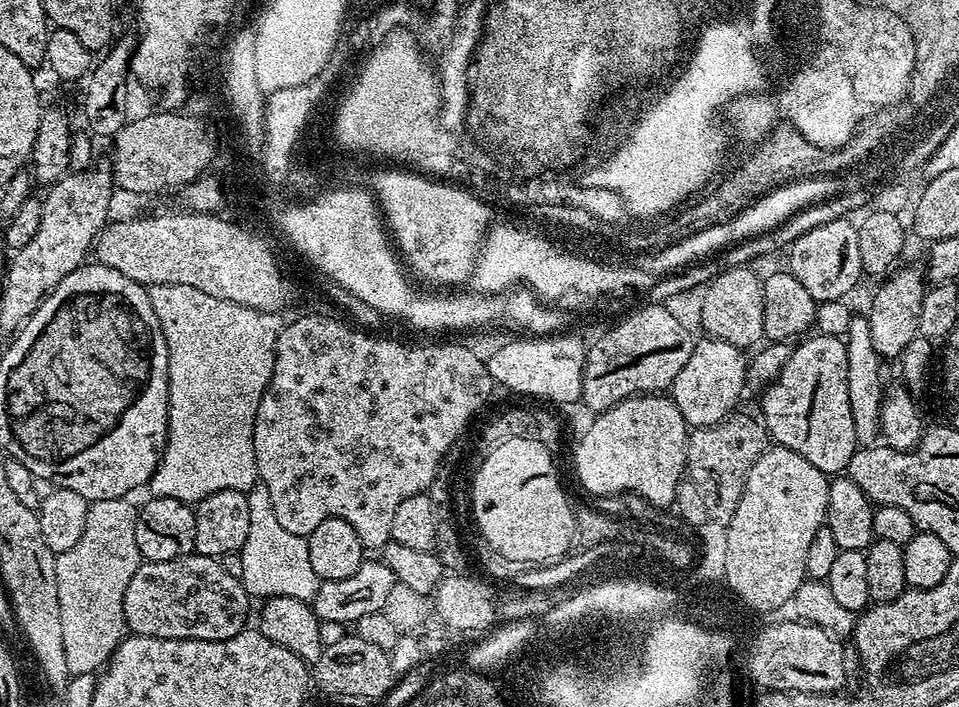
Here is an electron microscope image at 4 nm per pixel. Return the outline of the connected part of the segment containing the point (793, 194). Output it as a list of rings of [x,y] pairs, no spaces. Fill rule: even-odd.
[[[813,178],[782,184],[774,191],[758,197],[753,204],[746,206],[746,210],[742,210],[734,218],[730,218],[718,226],[706,226],[706,230],[698,230],[694,234],[682,237],[674,244],[668,245],[668,252],[664,252],[664,256],[656,256],[656,260],[652,260],[652,268],[656,268],[656,264],[660,264],[660,268],[668,268],[672,274],[679,273],[705,258],[712,258],[710,256],[722,251],[723,248],[724,252],[743,241],[762,235],[786,222],[792,215],[807,208],[808,205],[819,204],[821,201],[837,195],[842,188],[838,181],[839,179],[836,178]]]

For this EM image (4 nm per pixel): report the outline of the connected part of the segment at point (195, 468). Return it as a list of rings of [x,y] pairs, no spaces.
[[[162,284],[153,287],[150,292],[154,314],[158,314],[158,322],[164,331],[166,346],[168,347],[168,443],[164,445],[164,454],[160,457],[160,465],[150,481],[152,496],[165,496],[178,498],[189,502],[199,502],[210,494],[218,494],[218,490],[238,490],[247,493],[258,483],[256,474],[256,455],[254,454],[254,428],[258,408],[268,389],[272,377],[274,364],[272,362],[272,343],[276,335],[276,320],[271,317],[271,312],[260,312],[254,308],[240,305],[232,308],[234,302],[222,298],[214,298],[194,286],[181,284]]]

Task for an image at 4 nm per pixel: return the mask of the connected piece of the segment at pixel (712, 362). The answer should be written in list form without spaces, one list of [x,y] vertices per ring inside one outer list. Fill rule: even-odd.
[[[711,338],[697,339],[692,345],[690,362],[678,370],[678,378],[674,378],[670,395],[678,406],[684,421],[692,428],[705,428],[717,424],[733,411],[732,408],[746,392],[748,379],[748,360],[745,353],[730,342],[722,342]]]

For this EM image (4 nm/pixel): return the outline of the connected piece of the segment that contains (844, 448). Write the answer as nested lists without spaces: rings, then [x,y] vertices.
[[[812,334],[801,339],[795,347],[789,351],[788,360],[775,380],[763,389],[761,396],[764,397],[760,400],[761,413],[759,412],[762,423],[768,429],[769,437],[779,447],[802,454],[806,462],[818,466],[818,470],[825,474],[843,473],[858,447],[854,434],[854,414],[850,414],[850,393],[846,391],[847,343],[838,336]]]

